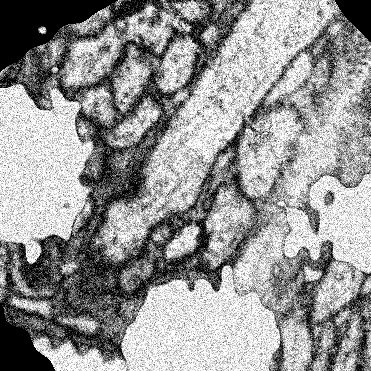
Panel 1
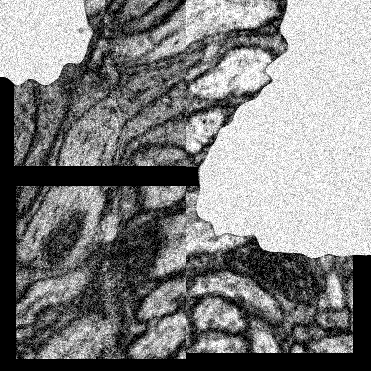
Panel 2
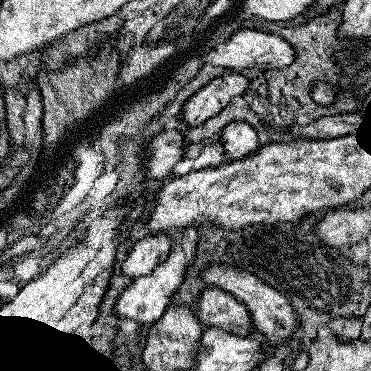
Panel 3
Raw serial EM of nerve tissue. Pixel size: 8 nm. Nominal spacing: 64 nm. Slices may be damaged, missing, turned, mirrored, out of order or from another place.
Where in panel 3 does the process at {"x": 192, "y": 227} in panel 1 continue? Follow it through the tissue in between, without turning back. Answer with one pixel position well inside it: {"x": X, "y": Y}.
{"x": 241, "y": 140}

